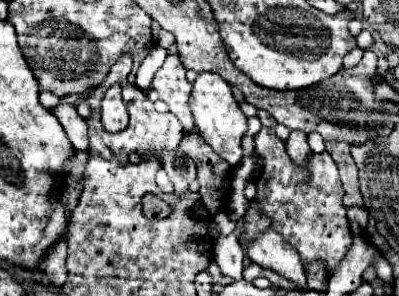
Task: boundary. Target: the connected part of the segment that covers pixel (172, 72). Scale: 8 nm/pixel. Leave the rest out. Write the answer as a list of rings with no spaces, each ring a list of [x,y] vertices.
[[[168,55],[164,65],[154,73],[152,87],[158,91],[160,99],[168,103],[170,111],[182,121],[184,131],[192,133],[196,129],[192,121],[192,111],[188,109],[188,97],[190,97],[190,81],[186,79],[186,69],[180,63],[178,55]]]

